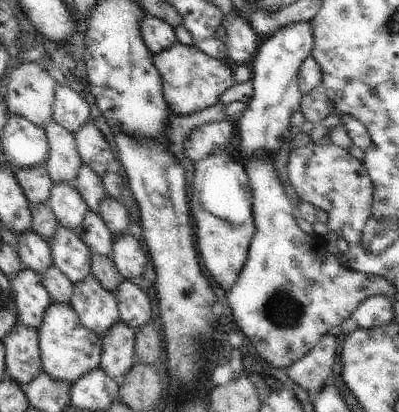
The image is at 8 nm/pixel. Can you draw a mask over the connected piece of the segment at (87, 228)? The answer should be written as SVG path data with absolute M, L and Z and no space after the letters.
M88 209L78 226L78 232L92 253L99 253L103 257L111 256L115 237L99 213L93 213Z

